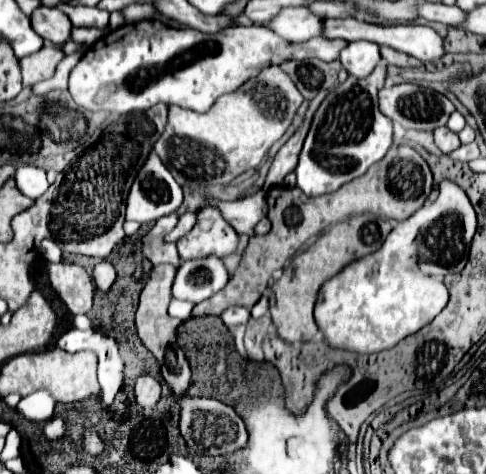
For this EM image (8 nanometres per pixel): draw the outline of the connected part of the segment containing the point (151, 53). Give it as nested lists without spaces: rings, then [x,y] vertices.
[[[160,21],[126,23],[88,47],[86,55],[70,73],[70,95],[88,111],[126,115],[146,111],[156,103],[178,105],[204,113],[224,93],[232,93],[264,67],[288,59],[338,59],[344,39],[316,37],[306,43],[288,43],[266,27],[230,27],[224,33],[202,33],[196,29],[174,29]]]

